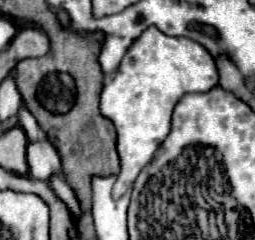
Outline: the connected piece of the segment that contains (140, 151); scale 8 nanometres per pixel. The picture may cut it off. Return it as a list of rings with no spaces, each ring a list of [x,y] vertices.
[[[148,28],[138,40],[134,40],[122,58],[116,76],[104,86],[100,96],[100,112],[114,124],[118,132],[118,156],[122,172],[118,174],[112,190],[114,198],[120,198],[132,190],[140,170],[152,160],[158,146],[170,134],[172,110],[176,102],[188,92],[208,92],[216,84],[216,60],[202,44],[190,38],[166,36],[158,32],[158,28]]]

